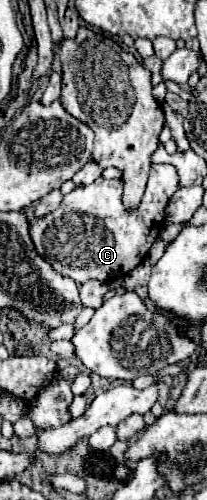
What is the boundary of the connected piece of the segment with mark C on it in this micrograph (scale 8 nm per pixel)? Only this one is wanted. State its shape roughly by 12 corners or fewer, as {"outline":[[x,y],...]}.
{"outline":[[152,164],[140,206],[98,178],[30,220],[30,238],[76,284],[126,276],[148,256],[174,166]]}

